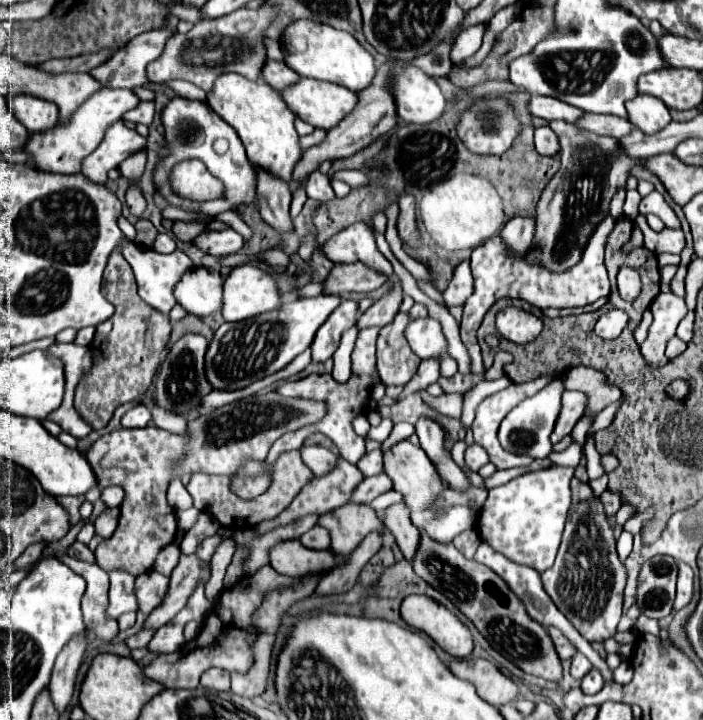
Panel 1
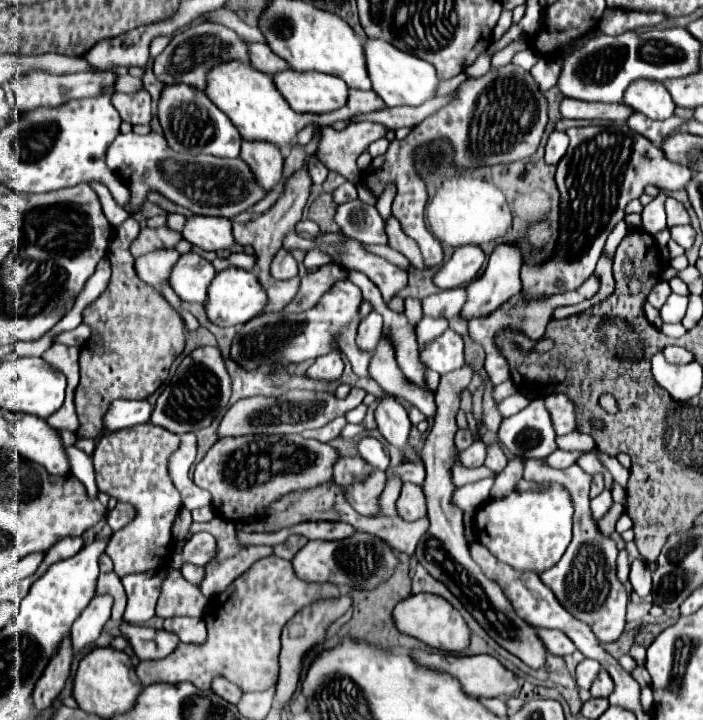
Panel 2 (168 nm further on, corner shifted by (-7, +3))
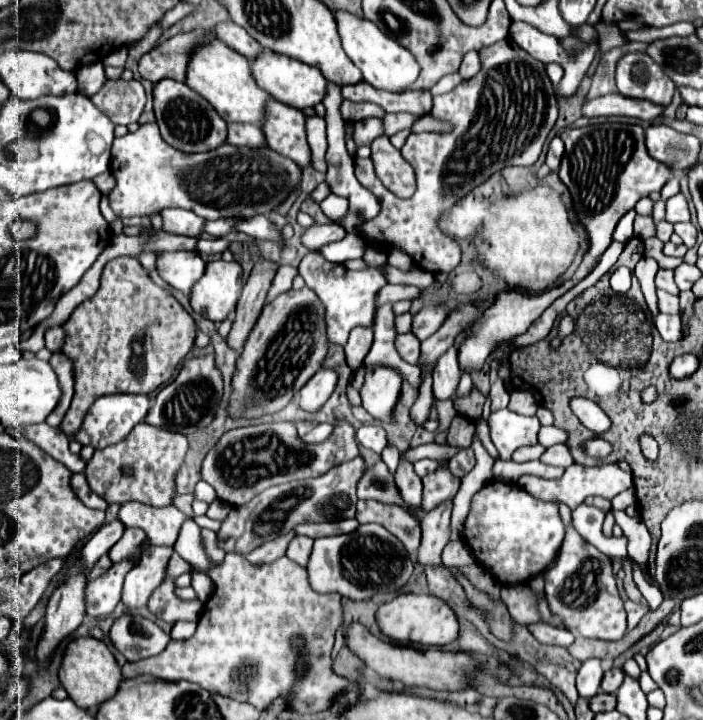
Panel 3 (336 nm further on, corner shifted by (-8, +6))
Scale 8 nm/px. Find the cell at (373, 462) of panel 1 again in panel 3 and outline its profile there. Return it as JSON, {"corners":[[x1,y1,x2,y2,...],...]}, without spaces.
{"corners":[[363,425,357,429,357,441,367,447,373,449,375,453,381,453,383,447,387,445,387,437,385,437,385,429,381,425]]}

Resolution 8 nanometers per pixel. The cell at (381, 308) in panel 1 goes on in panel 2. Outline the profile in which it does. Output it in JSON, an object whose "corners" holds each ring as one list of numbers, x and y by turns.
{"corners":[[372,310,358,326,358,336,356,336,356,344,362,350,374,350,376,344,380,342,380,334,382,334,382,316]]}

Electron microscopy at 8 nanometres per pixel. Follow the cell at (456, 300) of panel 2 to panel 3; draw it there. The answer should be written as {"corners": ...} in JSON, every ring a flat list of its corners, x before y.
{"corners":[[429,305,423,307,411,323,411,333,419,339,425,341,425,337,431,337,435,333,435,329,439,329,443,325,447,317,447,309,443,305]]}

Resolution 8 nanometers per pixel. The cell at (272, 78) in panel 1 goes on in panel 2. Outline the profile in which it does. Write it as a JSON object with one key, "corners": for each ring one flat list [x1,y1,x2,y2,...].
{"corners":[[248,44,248,50,250,50,250,60,252,60,252,66,268,76,274,76,278,72,284,72,288,70,290,66,286,64,286,60,282,60,280,56,276,56,268,44]]}

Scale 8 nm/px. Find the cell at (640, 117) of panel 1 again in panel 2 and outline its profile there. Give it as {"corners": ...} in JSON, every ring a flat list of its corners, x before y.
{"corners":[[636,80,624,92,624,104,650,120,668,120,674,114,674,100,662,82]]}

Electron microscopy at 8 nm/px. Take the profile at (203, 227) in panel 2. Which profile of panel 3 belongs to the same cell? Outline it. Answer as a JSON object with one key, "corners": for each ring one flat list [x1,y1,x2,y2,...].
{"corners":[[163,209,161,217,163,217,163,227,161,227,163,231,187,237,197,237,205,223,205,219,185,209]]}

